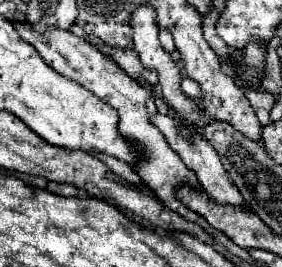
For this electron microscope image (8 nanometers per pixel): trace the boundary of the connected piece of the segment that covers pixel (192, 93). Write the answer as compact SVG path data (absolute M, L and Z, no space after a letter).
M185 77L185 79L183 79L183 83L181 83L181 87L183 87L185 95L189 95L189 97L193 97L193 99L201 101L201 89L199 89L199 83L197 83L197 81L193 81L193 79Z

